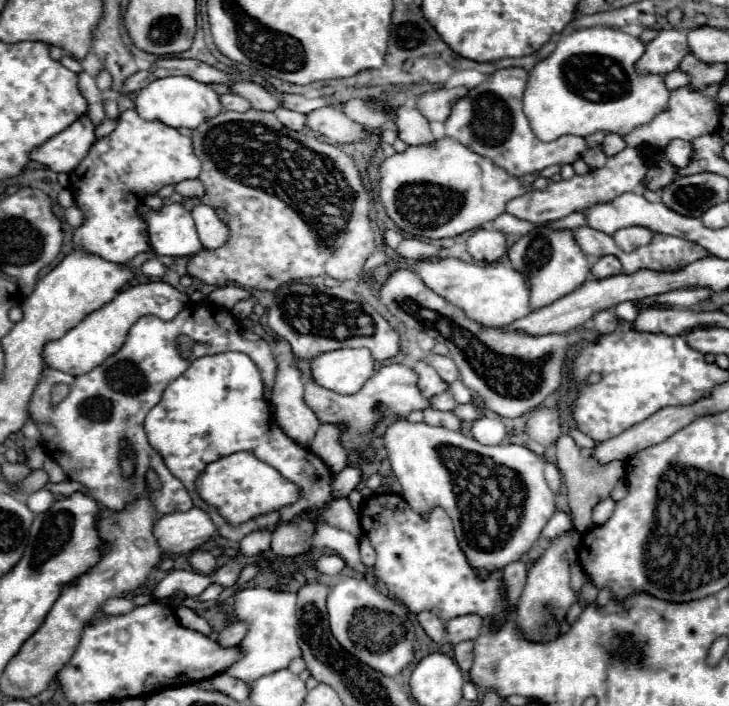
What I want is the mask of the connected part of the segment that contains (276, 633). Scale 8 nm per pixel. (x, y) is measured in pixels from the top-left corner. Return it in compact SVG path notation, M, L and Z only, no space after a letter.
M244 589L236 593L234 613L240 621L248 623L248 635L240 643L244 655L232 667L228 667L228 675L252 683L264 675L272 675L276 671L288 669L292 659L302 657L298 635L296 635L296 593L276 591L276 589Z

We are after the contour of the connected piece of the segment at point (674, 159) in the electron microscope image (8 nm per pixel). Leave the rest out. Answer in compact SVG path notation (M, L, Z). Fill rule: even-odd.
M672 139L672 143L668 143L668 147L664 149L664 161L674 165L676 169L686 167L692 161L692 155L692 145L682 139Z

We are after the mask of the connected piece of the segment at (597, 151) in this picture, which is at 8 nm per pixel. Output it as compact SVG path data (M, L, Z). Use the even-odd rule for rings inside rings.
M598 145L598 147L590 147L590 149L582 155L582 159L584 159L590 167L602 167L602 165L606 163L606 157L604 157L604 151L602 151L600 145Z

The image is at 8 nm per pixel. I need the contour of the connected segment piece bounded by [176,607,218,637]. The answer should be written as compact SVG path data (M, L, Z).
M178 607L176 609L176 615L178 615L178 619L180 619L180 623L184 627L194 629L194 631L200 631L200 633L204 633L208 637L218 637L216 631L212 631L212 627L208 625L208 621L204 617L200 617L196 611L192 611L188 607Z

